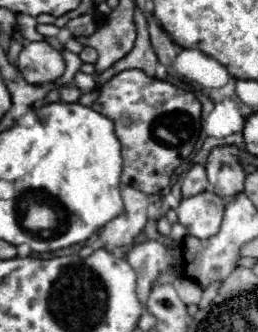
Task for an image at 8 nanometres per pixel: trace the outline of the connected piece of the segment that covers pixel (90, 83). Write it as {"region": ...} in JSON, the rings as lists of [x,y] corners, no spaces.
{"region":[[[79,72],[77,76],[75,76],[75,80],[73,80],[83,92],[91,92],[91,90],[95,90],[97,88],[97,82],[95,82],[95,78],[93,76],[89,76],[89,74],[83,74],[83,72]]]}

